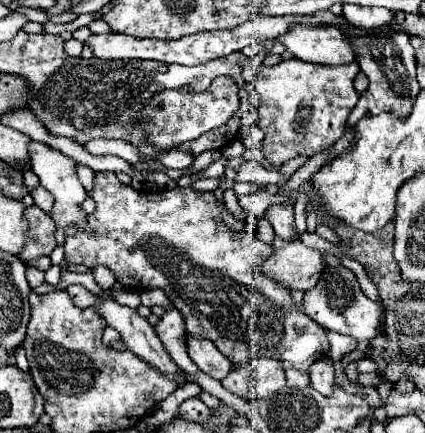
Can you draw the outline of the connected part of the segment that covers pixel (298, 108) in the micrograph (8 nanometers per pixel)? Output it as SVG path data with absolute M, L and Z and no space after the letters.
M289 58L277 66L261 66L253 84L263 100L259 106L259 128L265 132L265 160L271 166L281 166L295 156L331 148L343 136L347 116L359 100L353 88L357 74L359 64L355 62L349 66L321 66Z

